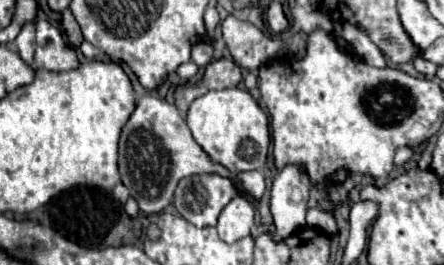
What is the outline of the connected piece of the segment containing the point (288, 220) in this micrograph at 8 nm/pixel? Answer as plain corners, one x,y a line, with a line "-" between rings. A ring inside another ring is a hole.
286,165
274,179
270,191
270,213
276,225
274,239
284,239
306,227
308,175
302,167

